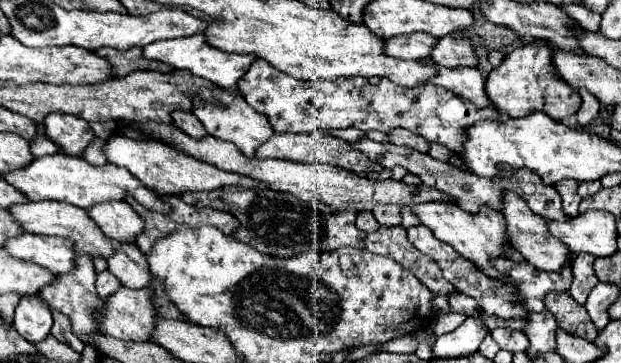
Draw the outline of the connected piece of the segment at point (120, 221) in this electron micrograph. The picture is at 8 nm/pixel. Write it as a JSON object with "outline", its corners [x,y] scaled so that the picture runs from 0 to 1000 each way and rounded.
{"outline":[[[169,554],[140,576],[140,592],[163,625],[163,636],[188,664],[214,664],[230,636],[227,598],[201,554]]]}

